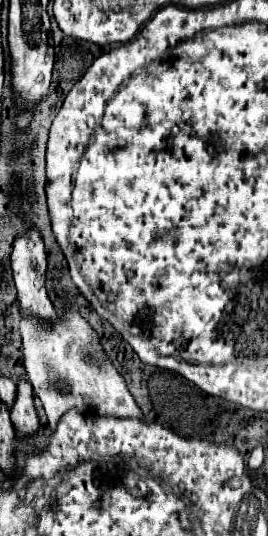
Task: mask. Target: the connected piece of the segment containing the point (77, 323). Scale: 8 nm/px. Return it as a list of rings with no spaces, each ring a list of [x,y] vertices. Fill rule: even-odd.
[[[59,307],[55,319],[29,317],[19,309],[19,333],[23,339],[23,365],[35,395],[45,407],[49,425],[57,425],[59,417],[73,407],[115,417],[141,417],[141,409],[127,391],[123,377],[103,351],[99,335],[75,309]]]

